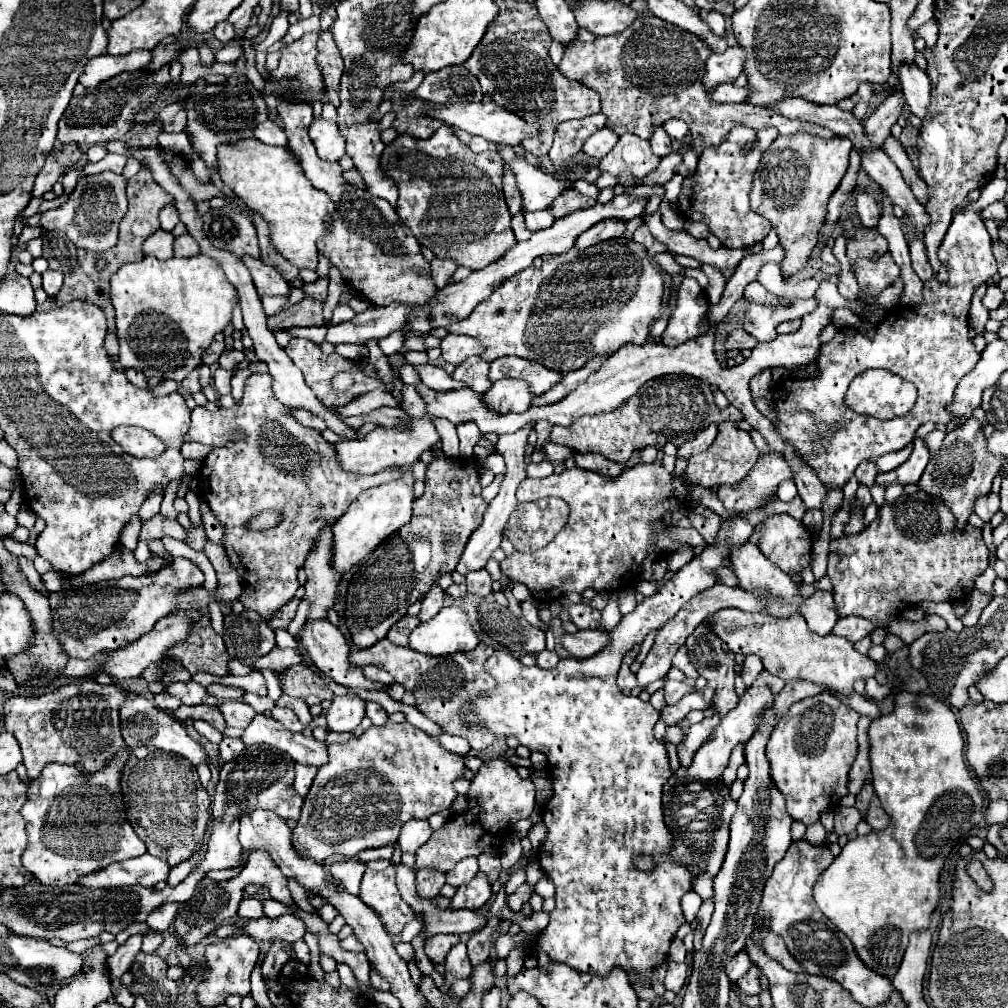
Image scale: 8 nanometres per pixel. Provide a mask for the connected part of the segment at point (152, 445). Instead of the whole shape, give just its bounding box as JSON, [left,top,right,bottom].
[111,426,165,458]

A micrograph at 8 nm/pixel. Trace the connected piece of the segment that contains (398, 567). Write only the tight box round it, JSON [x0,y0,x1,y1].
[343,450,487,648]

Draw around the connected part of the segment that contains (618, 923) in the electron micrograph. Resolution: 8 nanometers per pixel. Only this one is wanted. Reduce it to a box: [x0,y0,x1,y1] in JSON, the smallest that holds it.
[467,516,753,1002]

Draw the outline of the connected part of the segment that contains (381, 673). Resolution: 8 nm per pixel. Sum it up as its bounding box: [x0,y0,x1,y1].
[363,666,393,684]

